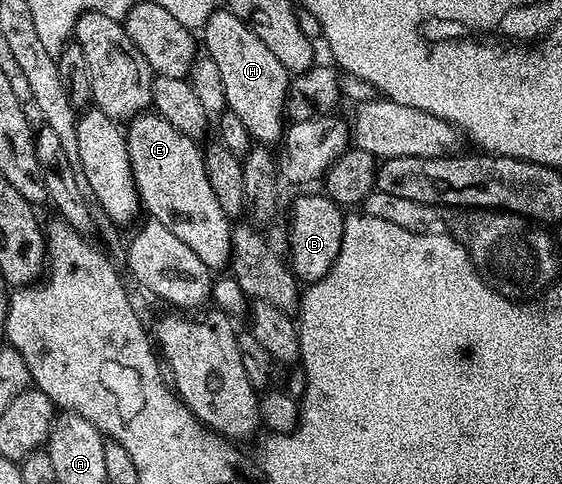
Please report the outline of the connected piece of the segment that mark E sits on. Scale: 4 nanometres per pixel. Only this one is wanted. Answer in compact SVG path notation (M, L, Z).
M155 113L137 115L127 124L126 136L143 210L188 245L207 267L227 268L232 262L233 224L228 215L222 213L218 197L214 197L214 189L206 177L201 144Z

